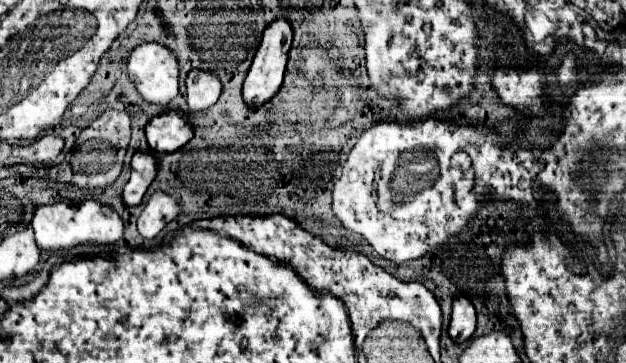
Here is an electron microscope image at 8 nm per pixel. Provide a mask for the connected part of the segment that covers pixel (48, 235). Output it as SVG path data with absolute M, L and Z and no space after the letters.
M87 199L81 203L59 201L53 205L41 205L35 211L31 223L33 223L37 245L41 249L47 249L47 251L71 249L77 243L87 243L87 241L91 241L91 243L115 243L123 237L123 229L125 229L125 223L119 217L119 213L115 209L111 209L109 205L103 205L95 199Z

